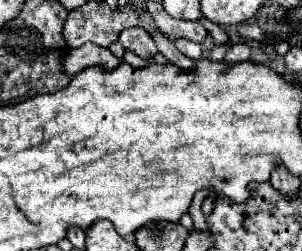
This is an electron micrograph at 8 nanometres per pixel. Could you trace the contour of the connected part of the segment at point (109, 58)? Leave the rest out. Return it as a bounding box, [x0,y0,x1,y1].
[62,44,120,76]

